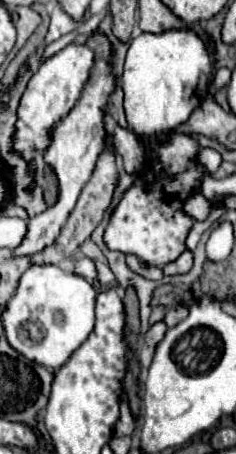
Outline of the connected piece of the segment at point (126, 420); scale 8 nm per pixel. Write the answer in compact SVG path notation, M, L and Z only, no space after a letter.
M123 397L120 403L120 416L113 429L114 437L130 436L134 431L134 417L132 417L127 399Z

